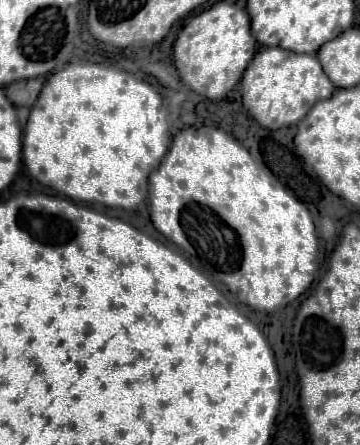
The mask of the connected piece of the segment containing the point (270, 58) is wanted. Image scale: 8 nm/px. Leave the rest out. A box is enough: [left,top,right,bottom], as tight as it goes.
[240,47,336,129]

